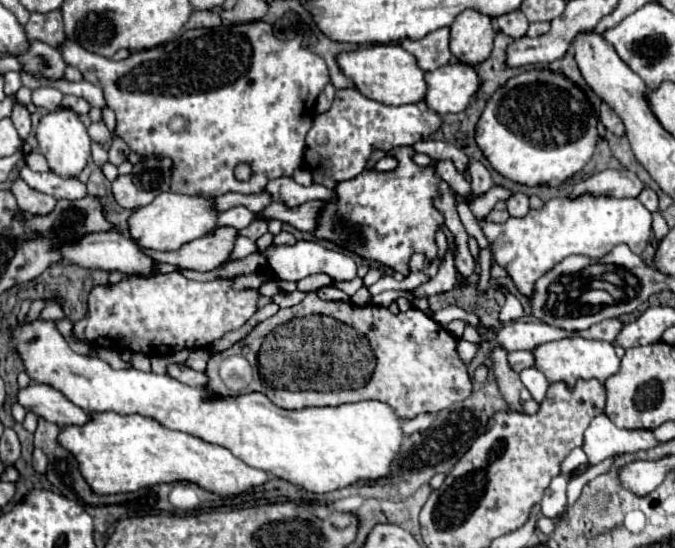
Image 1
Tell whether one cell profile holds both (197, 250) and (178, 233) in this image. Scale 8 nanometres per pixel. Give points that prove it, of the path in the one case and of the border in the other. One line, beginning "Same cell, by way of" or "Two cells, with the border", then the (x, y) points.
Two cells, with the border (147, 250), (174, 252), (181, 249), (182, 245), (198, 240), (200, 237), (208, 235), (208, 231), (211, 231)

